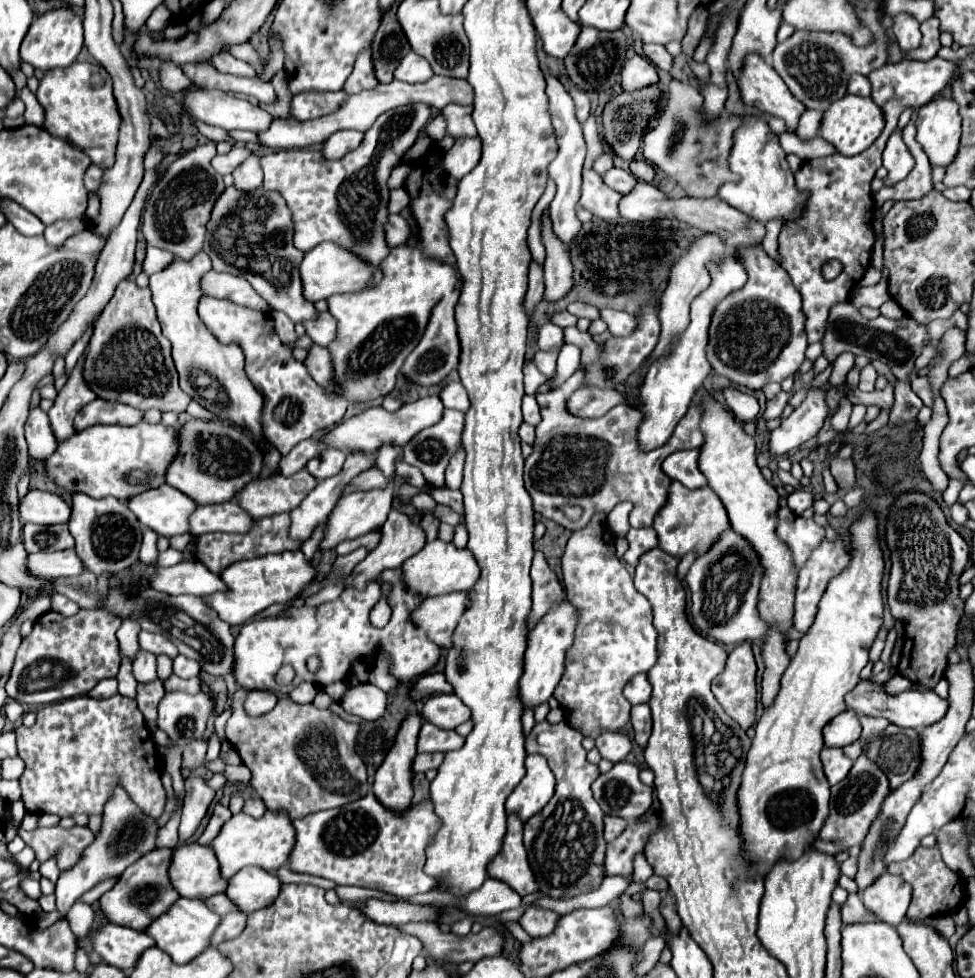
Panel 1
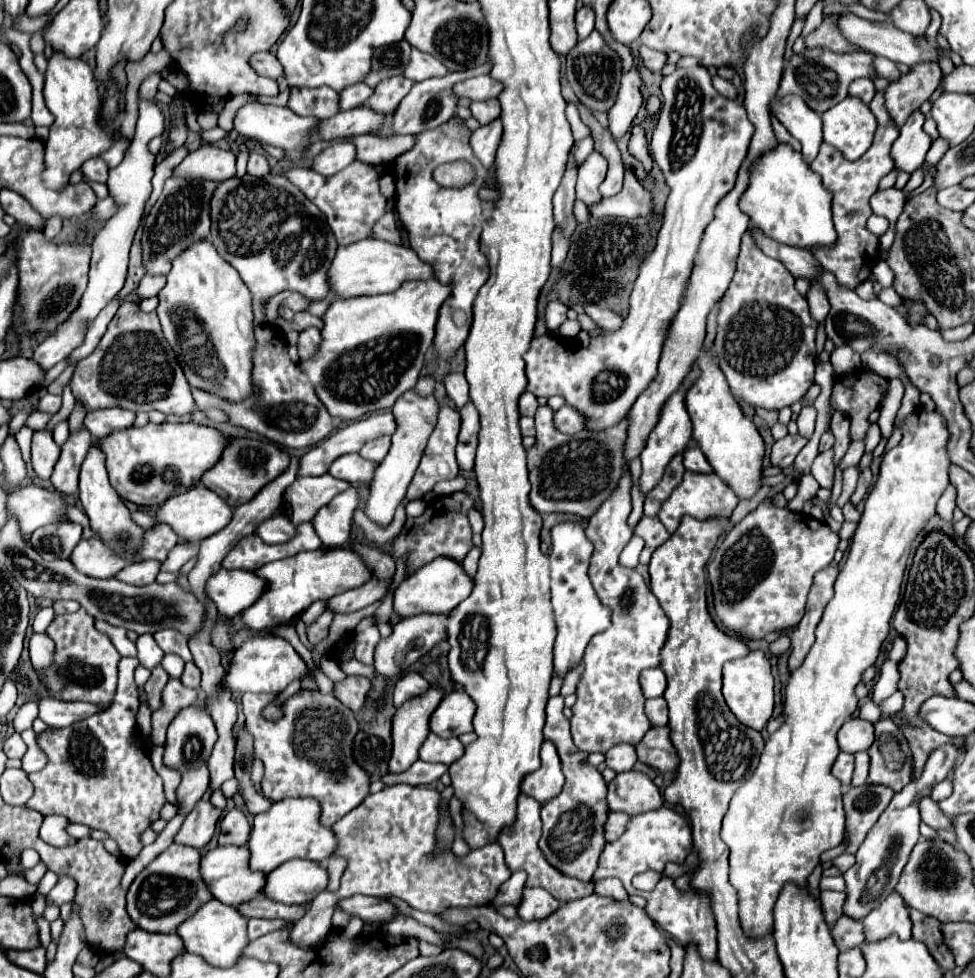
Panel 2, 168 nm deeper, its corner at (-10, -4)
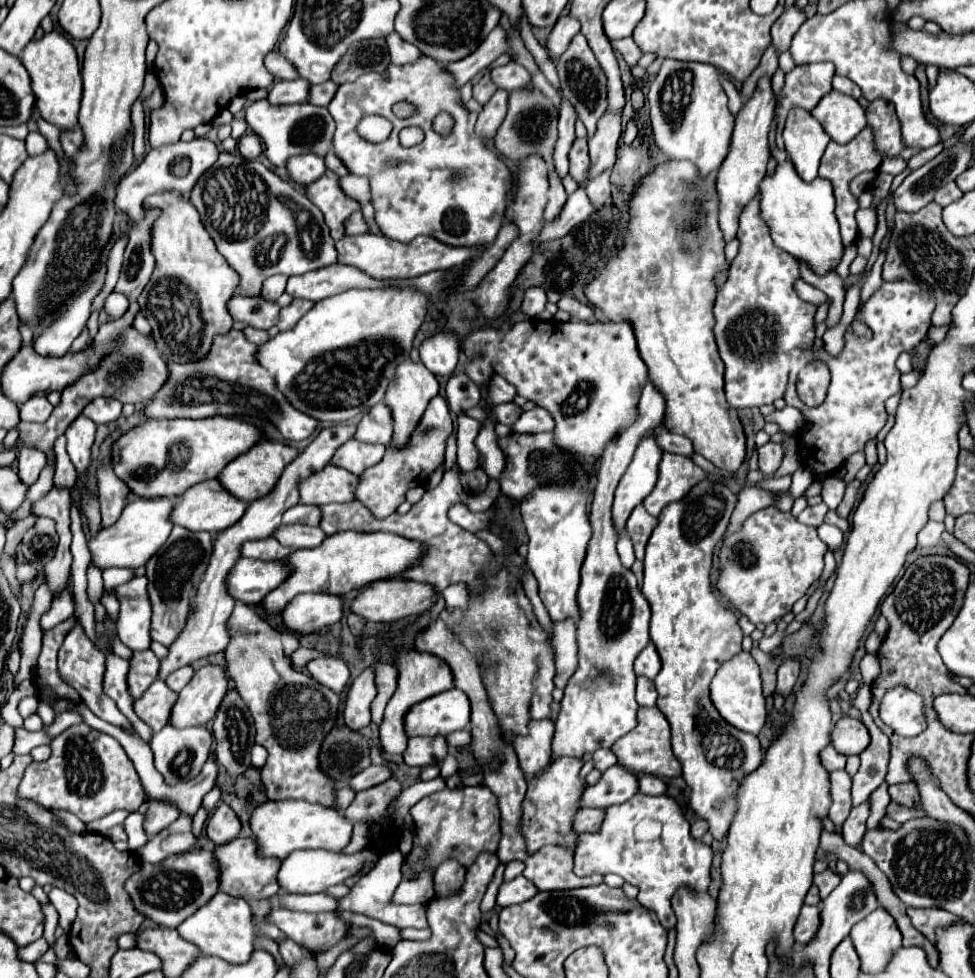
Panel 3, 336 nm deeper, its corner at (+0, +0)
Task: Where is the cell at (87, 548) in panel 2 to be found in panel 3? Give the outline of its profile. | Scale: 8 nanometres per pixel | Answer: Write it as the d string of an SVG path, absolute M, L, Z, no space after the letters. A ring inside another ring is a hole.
M138 498L130 502L120 520L108 528L102 528L96 538L88 542L88 548L92 552L92 560L98 568L112 568L112 566L124 566L124 568L138 568L144 566L166 542L166 538L172 532L170 512L174 502L170 498Z

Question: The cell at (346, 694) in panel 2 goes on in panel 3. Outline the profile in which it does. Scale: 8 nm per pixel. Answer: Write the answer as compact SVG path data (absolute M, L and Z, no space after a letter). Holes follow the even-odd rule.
M314 658L306 664L312 678L316 678L322 686L330 686L334 692L342 692L346 686L350 672L340 658Z

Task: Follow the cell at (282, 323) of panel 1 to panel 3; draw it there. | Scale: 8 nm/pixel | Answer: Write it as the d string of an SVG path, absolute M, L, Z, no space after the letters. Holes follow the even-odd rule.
M270 276L270 278L266 278L266 282L262 284L262 296L266 300L272 300L272 302L278 300L278 296L286 288L286 280L288 280L288 276Z

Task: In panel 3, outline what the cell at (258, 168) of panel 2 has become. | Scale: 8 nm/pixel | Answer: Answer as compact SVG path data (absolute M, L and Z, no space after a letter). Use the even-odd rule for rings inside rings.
M248 132L238 140L238 150L246 160L254 160L262 154L262 142L254 132Z

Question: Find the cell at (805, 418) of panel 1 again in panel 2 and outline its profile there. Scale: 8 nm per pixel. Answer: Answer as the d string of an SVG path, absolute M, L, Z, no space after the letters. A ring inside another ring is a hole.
M788 434L780 440L774 442L772 446L772 454L770 454L770 460L774 466L780 466L780 468L786 468L794 462L796 454L808 444L808 440L802 436L802 434Z

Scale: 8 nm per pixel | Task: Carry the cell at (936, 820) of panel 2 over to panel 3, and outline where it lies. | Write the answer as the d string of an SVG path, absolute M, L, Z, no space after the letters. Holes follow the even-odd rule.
M896 784L888 788L890 798L906 808L920 808L920 796L918 796L918 788L910 784Z

